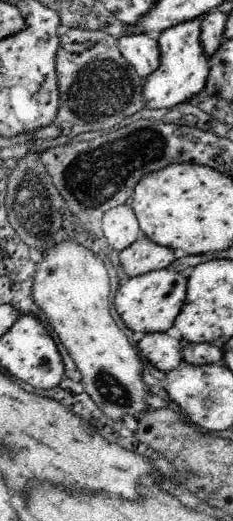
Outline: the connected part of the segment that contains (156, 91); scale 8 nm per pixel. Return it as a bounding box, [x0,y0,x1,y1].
[143,19,210,108]

